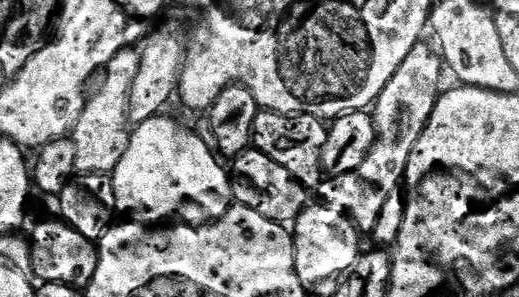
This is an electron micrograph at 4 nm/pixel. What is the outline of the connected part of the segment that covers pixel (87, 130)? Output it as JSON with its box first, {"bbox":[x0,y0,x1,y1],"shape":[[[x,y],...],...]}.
{"bbox":[72,47,140,174],"shape":[[[137,47],[121,48],[101,69],[98,89],[89,93],[84,110],[80,118],[76,118],[76,126],[72,139],[76,146],[76,173],[112,174],[116,166],[120,166],[120,158],[124,158],[124,150],[128,150],[128,142],[132,131],[132,122],[128,118],[128,94],[132,88],[132,81],[140,70],[140,51]]]}

